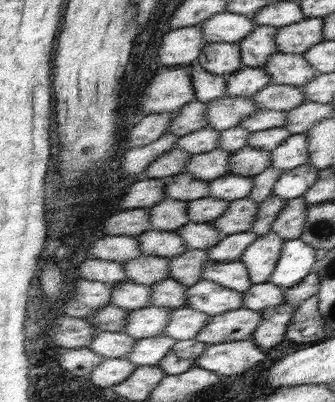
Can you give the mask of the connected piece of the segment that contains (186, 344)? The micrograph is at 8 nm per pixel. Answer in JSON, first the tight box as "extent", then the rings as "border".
{"extent":[157,339,207,375],"border":[[[197,339],[177,341],[177,344],[168,351],[167,356],[157,365],[167,375],[181,374],[195,365],[195,360],[199,358],[199,354],[203,354],[203,350],[207,350],[207,345]]]}

